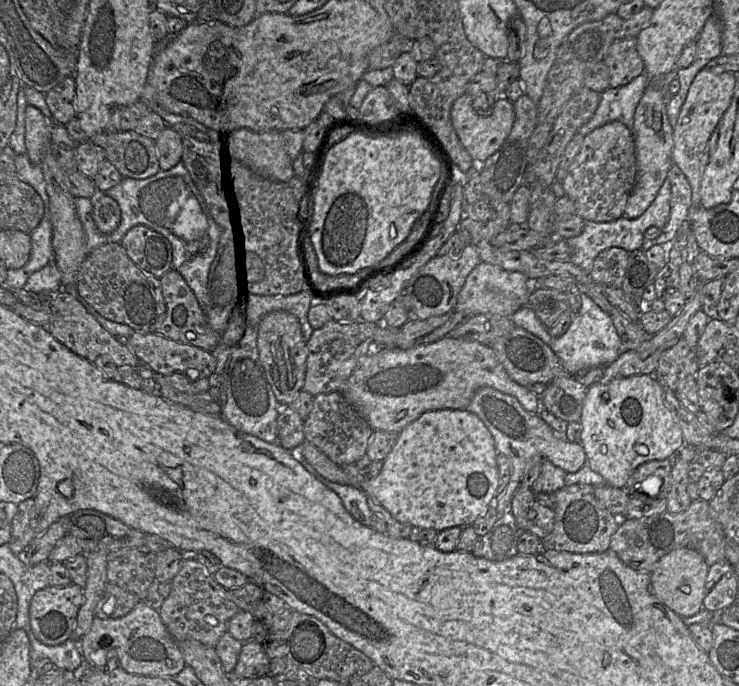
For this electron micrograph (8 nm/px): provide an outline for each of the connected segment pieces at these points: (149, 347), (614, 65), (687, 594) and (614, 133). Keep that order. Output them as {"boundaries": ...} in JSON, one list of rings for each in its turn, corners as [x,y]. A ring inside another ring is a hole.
{"boundaries":[[[[134,331],[128,337],[127,345],[140,360],[141,364],[145,365],[152,372],[164,376],[174,372],[181,372],[191,379],[196,379],[196,377],[208,378],[215,368],[213,356],[209,351],[176,342],[156,333]],[[189,374],[193,374],[194,376]]],[[[636,37],[616,40],[604,59],[610,73],[610,87],[628,84],[645,72],[645,65],[637,51]]],[[[677,548],[664,555],[650,574],[653,594],[681,618],[696,615],[704,608],[705,588],[709,566],[698,552]]],[[[613,121],[594,129],[584,137],[562,186],[565,195],[574,203],[576,215],[586,221],[611,222],[624,215],[636,180],[637,158],[632,129],[620,121]]]]}

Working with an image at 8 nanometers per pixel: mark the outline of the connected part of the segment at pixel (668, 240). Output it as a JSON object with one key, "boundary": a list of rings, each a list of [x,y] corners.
{"boundary":[[[674,163],[671,165],[667,177],[671,185],[670,217],[659,237],[653,240],[644,240],[641,247],[644,252],[654,245],[668,247],[675,239],[682,223],[689,218],[689,209],[692,205],[692,189],[687,177]]]}

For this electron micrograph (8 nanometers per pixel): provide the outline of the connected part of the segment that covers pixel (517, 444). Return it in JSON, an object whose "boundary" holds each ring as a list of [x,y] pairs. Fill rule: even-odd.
{"boundary":[[[483,387],[476,391],[466,410],[476,414],[483,421],[494,438],[498,454],[507,456],[512,463],[512,474],[506,491],[495,501],[498,519],[511,512],[512,499],[523,476],[538,461],[548,460],[566,473],[575,473],[587,463],[581,444],[557,438],[551,427],[539,415],[527,412],[513,396]]]}

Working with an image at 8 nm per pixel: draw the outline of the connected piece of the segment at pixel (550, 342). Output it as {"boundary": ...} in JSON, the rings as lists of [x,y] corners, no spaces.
{"boundary":[[[580,293],[581,307],[574,314],[574,318],[567,331],[560,337],[554,338],[548,329],[536,317],[528,306],[516,311],[511,321],[518,328],[522,328],[547,344],[561,361],[569,376],[579,377],[595,367],[606,367],[613,363],[623,352],[624,346],[617,334],[611,316],[605,313],[586,294]]]}

